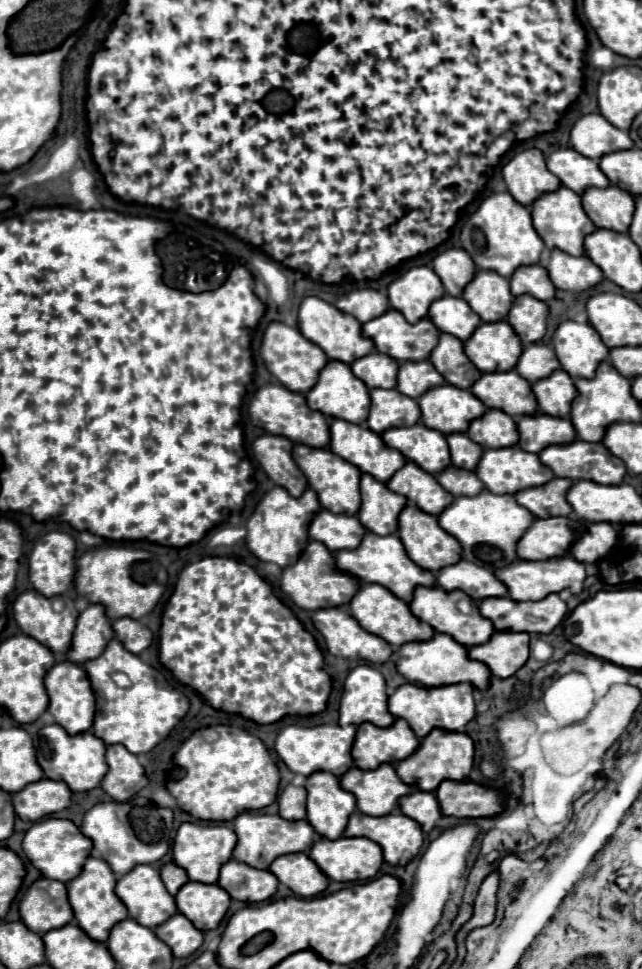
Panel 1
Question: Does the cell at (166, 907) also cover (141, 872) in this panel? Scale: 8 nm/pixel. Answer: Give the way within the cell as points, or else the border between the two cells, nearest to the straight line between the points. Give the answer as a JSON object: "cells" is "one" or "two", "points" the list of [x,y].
{"cells":"one","points":[[155,880]]}

